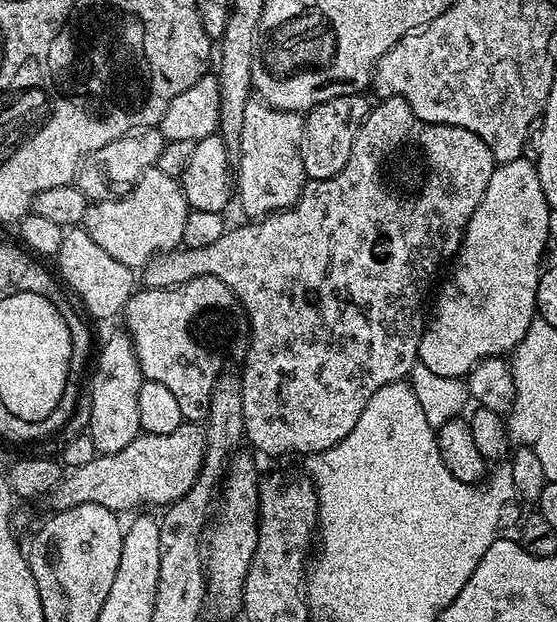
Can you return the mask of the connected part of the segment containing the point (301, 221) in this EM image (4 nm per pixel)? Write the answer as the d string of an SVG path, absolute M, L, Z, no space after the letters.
M383 98L380 99L370 109L369 114L363 120L363 124L359 128L359 132L355 136L355 148L351 152L351 160L347 160L347 164L343 168L343 172L339 172L334 178L327 180L319 180L318 182L309 180L306 181L305 189L301 192L301 197L297 199L297 203L287 210L279 210L276 214L266 214L260 220L246 221L246 226L237 226L230 229L219 240L215 240L215 244L207 244L207 248L191 248L185 246L175 250L169 250L165 254L158 254L157 257L149 261L143 268L145 274L144 285L151 290L169 290L172 286L181 286L184 282L195 280L201 274L210 274L219 280L223 280L223 284L227 284L227 288L231 288L231 292L241 302L241 307L245 309L245 313L249 319L251 327L251 339L253 343L249 346L249 355L245 358L245 371L240 371L239 377L241 379L241 395L243 396L243 420L245 421L245 438L254 446L254 451L262 450L265 454L305 454L304 456L312 456L314 454L322 454L327 448L331 448L335 444L339 444L339 440L343 440L343 436L347 436L347 432L351 432L351 428L355 428L355 424L359 424L359 416L366 408L371 396L383 388L384 385L392 382L400 382L408 379L409 373L413 370L413 365L418 365L419 359L417 353L419 352L419 344L421 337L427 325L427 306L425 310L425 297L434 289L435 283L438 281L437 273L441 270L441 265L444 264L445 258L452 259L456 255L457 249L461 246L461 241L465 235L467 224L471 220L471 216L475 212L475 208L479 208L479 204L483 200L483 194L487 192L487 184L491 184L491 176L494 168L493 153L491 148L487 146L475 132L467 132L467 128L459 128L458 126L444 126L443 124L435 124L434 122L424 122L415 114L411 108L411 104L407 104L407 100L402 98Z

